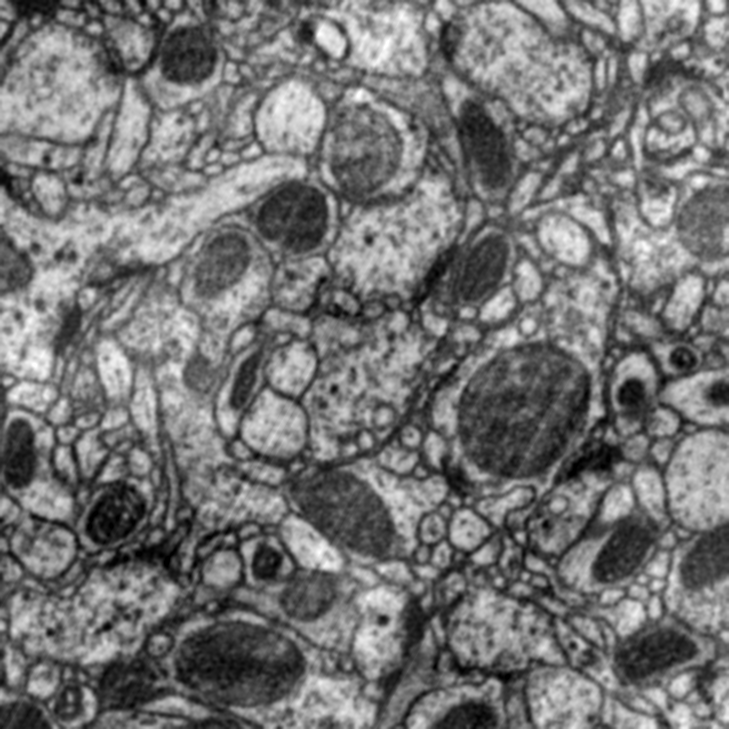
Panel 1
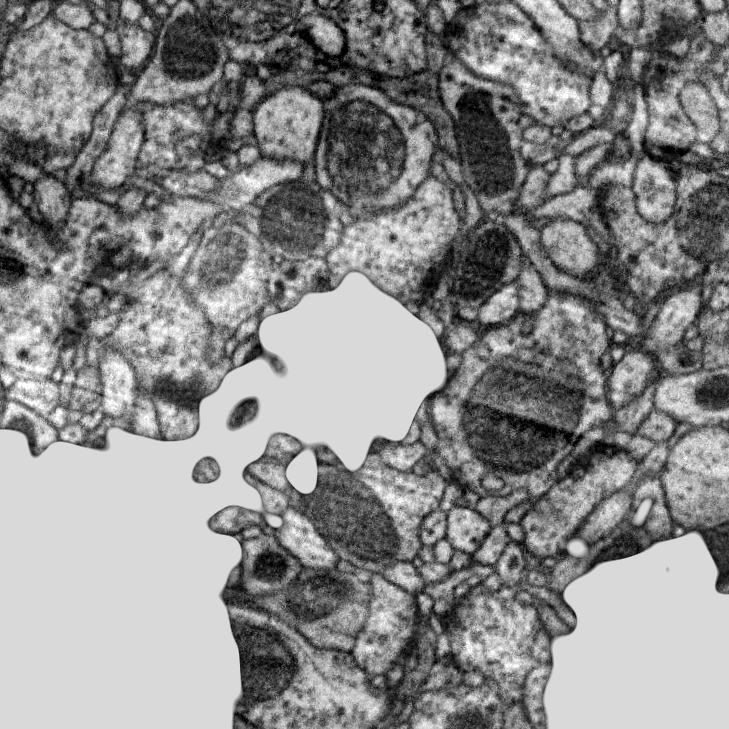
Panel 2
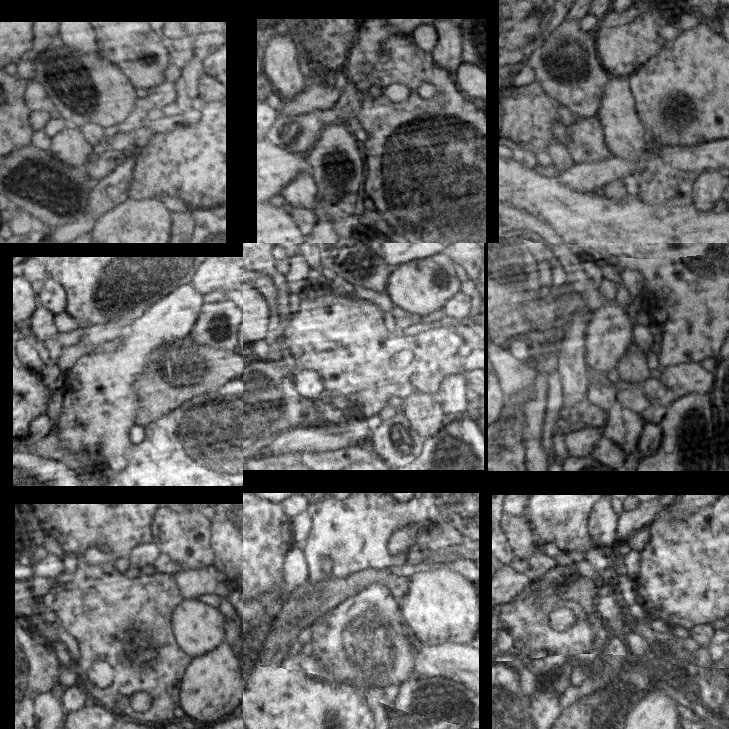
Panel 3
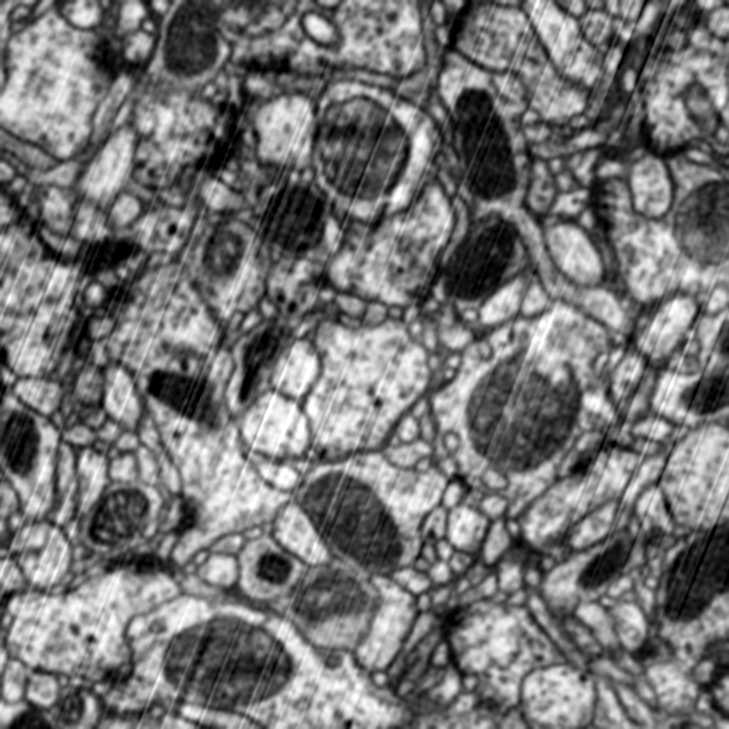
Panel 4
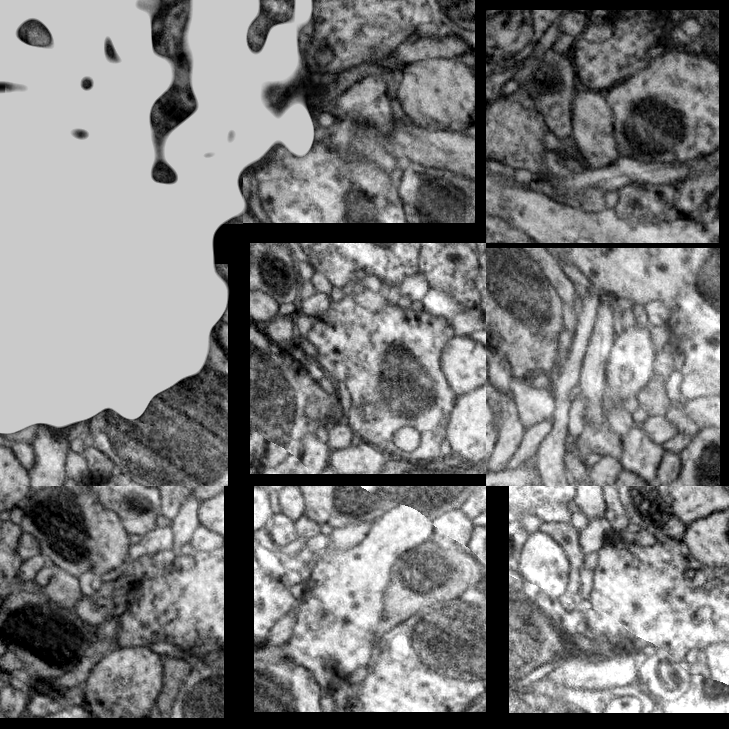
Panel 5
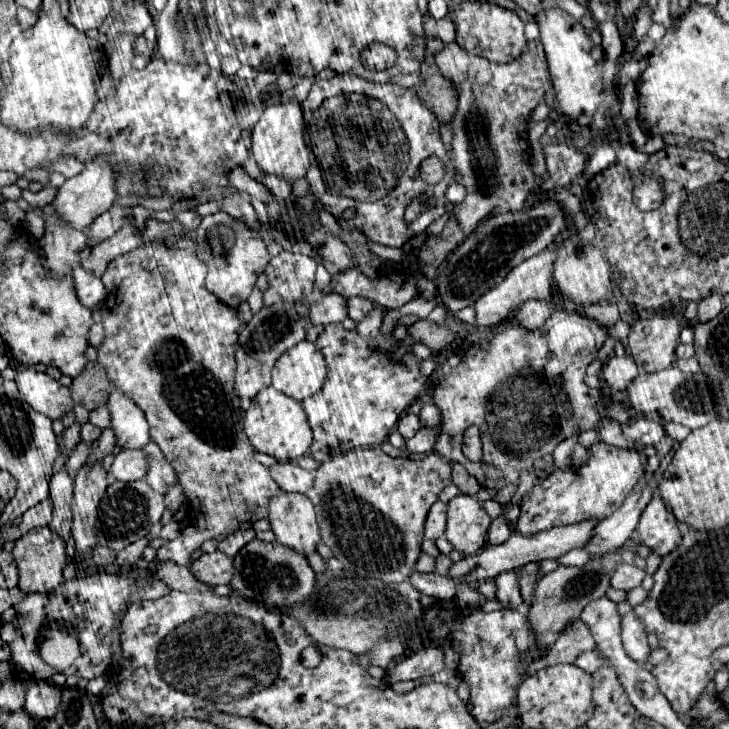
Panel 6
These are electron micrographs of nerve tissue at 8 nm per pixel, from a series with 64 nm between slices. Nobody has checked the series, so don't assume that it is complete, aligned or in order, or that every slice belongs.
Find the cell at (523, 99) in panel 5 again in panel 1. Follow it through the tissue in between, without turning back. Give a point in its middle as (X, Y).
(238, 119)

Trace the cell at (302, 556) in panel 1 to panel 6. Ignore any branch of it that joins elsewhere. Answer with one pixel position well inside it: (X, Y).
(295, 521)

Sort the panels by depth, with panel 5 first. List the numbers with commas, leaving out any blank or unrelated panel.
5, 3, 1, 2, 4, 6

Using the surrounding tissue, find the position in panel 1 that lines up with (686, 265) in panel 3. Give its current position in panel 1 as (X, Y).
(30, 283)

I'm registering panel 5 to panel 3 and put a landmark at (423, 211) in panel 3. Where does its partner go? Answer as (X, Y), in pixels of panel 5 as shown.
(148, 451)

